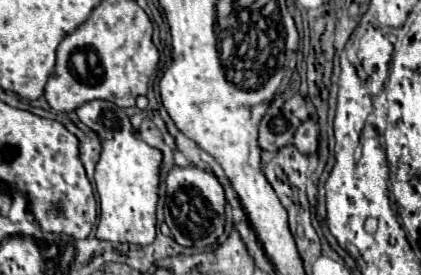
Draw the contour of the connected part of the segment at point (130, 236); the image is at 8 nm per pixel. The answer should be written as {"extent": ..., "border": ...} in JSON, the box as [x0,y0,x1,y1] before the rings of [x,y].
{"extent":[76,100,162,246],"border":[[[92,100],[76,108],[80,122],[92,128],[106,148],[118,148],[118,156],[100,156],[96,164],[96,190],[100,196],[100,222],[96,236],[108,242],[130,242],[148,246],[156,236],[156,202],[158,202],[158,166],[162,154],[148,146],[136,134],[122,108],[108,100]]]}

